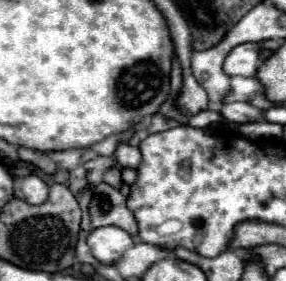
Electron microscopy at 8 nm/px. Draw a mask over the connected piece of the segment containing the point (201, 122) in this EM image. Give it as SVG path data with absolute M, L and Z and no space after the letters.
M204 110L199 112L199 114L189 117L188 124L195 128L206 128L212 123L223 122L224 118L219 112Z

